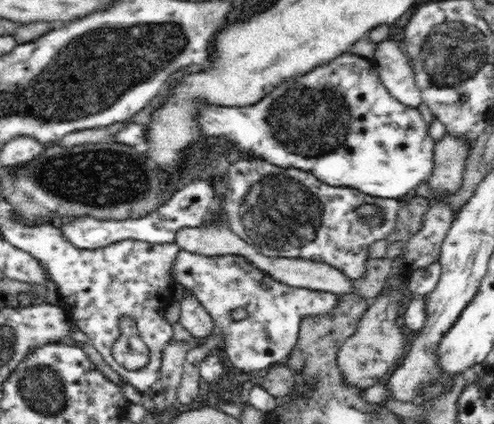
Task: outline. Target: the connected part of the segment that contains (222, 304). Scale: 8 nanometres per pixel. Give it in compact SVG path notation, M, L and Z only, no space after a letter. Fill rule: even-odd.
M180 250L177 260L173 262L172 275L177 284L181 284L192 298L196 298L203 310L212 318L213 335L221 335L223 339L221 349L225 349L229 360L237 368L252 374L255 372L261 375L275 362L292 356L298 349L300 323L308 319L316 319L318 315L329 314L338 304L338 295L335 293L287 286L260 270L245 256L240 255L205 256ZM238 306L245 307L249 313L249 316L240 322L233 321L229 316L230 310Z

